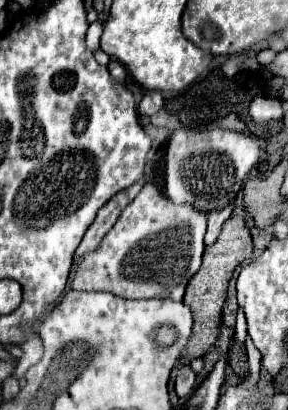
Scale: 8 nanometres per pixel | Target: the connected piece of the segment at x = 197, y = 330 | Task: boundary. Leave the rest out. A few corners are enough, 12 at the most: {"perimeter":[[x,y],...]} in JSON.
{"perimeter":[[229,217],[205,249],[183,303],[195,323],[181,365],[219,337],[235,267],[253,255],[247,221]]}

